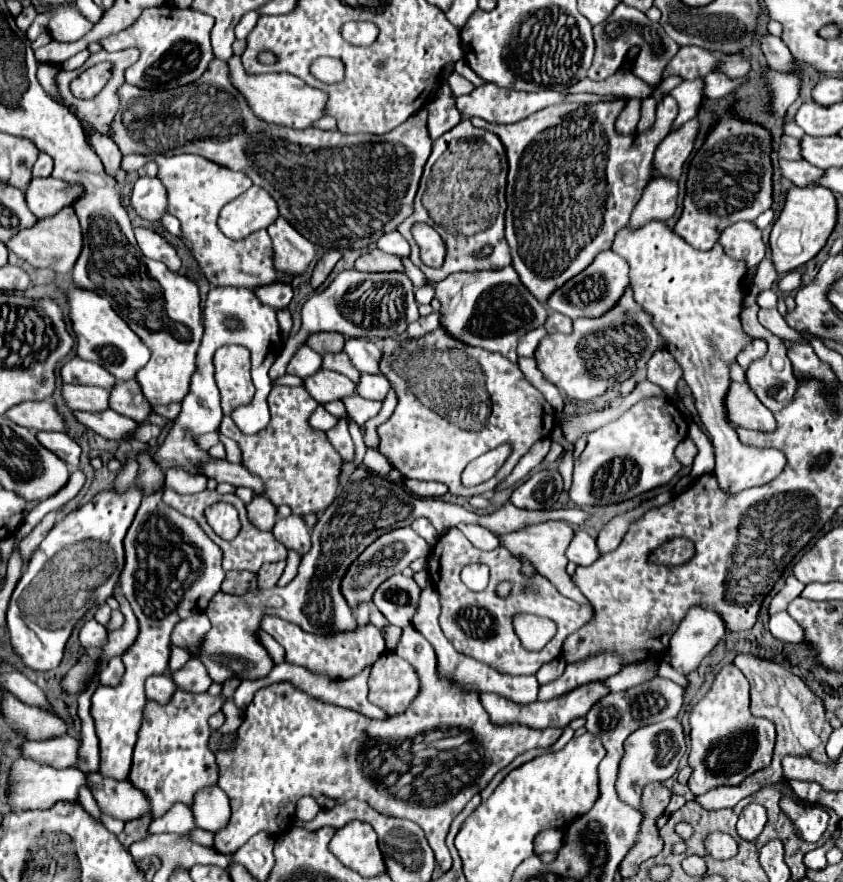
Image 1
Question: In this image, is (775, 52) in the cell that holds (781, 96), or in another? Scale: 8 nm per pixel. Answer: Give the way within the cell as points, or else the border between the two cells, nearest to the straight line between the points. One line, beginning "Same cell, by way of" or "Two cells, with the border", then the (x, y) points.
Two cells, with the border (769, 67), (781, 72), (793, 74), (793, 72), (795, 72), (796, 66)

